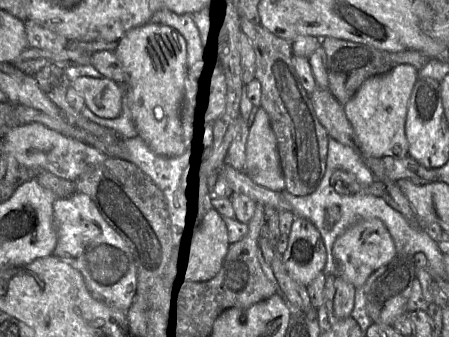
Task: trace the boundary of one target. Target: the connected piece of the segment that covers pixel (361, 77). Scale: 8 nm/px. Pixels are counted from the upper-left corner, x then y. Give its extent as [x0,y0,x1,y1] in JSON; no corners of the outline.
[321,37,430,106]

